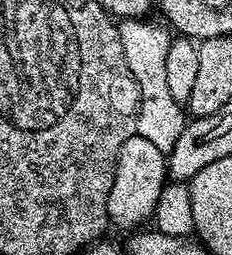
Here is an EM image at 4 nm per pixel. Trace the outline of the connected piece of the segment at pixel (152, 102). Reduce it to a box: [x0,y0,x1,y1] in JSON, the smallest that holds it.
[118,17,186,155]

